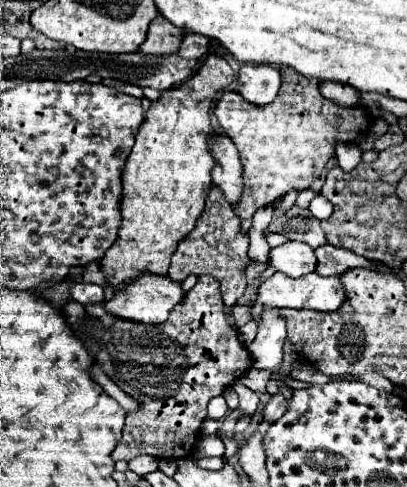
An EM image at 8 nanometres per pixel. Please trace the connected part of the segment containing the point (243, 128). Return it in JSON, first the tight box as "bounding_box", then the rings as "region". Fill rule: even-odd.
{"bounding_box":[214,91,370,219],"region":[[[226,91],[220,97],[214,113],[220,127],[238,147],[244,169],[244,191],[240,201],[236,203],[236,215],[240,219],[250,219],[258,209],[272,205],[276,199],[284,197],[294,189],[308,189],[322,175],[326,167],[326,155],[330,155],[330,143],[322,139],[322,143],[318,143],[318,155],[314,155],[314,151],[306,147],[306,143],[314,143],[314,139],[302,139],[302,131],[366,131],[370,125],[366,109],[362,107],[340,107],[328,101],[328,111],[324,107],[324,111],[320,109],[312,117],[310,113],[294,113],[280,101],[262,107],[252,105],[234,91]],[[356,117],[364,117],[360,125],[356,123]]]}

